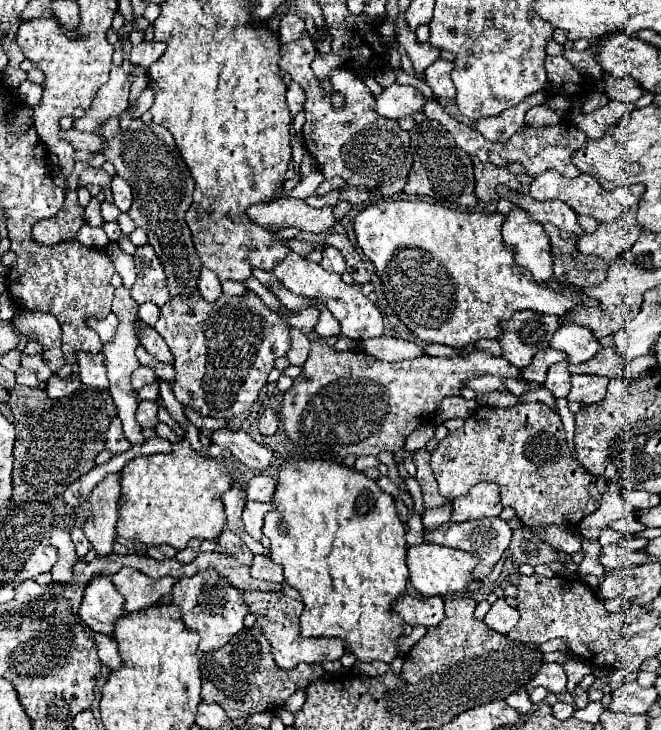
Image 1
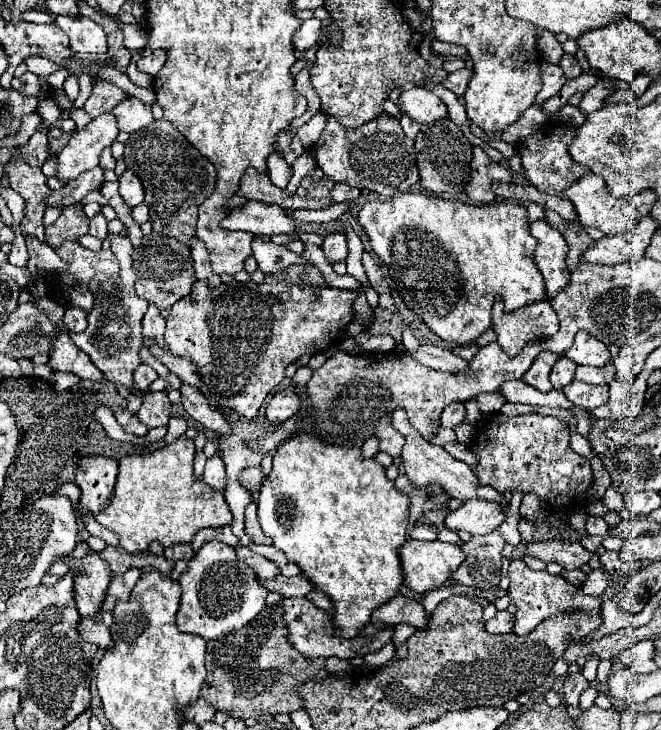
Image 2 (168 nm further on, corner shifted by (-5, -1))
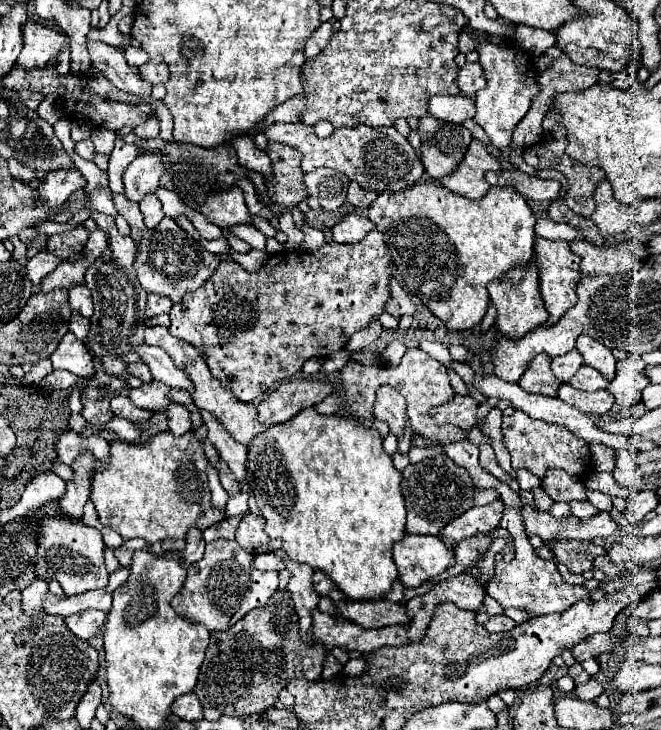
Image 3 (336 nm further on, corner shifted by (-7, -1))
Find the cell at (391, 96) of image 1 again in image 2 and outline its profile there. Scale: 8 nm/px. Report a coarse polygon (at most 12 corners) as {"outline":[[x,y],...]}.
{"outline":[[427,87],[401,93],[401,109],[417,123],[447,117],[447,105]]}

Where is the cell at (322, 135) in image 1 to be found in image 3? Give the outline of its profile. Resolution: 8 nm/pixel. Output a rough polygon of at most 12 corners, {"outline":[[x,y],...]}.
{"outline":[[275,123],[305,173],[329,167],[363,189],[397,193],[425,173],[395,127],[359,125],[321,139]]}

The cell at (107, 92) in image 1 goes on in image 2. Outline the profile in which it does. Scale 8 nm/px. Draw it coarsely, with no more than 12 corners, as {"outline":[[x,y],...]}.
{"outline":[[103,113],[77,131],[57,157],[57,179],[69,183],[99,165],[119,135]]}

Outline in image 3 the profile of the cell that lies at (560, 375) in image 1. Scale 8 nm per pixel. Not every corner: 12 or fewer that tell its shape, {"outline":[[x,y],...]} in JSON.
{"outline":[[575,349],[551,361],[555,377],[567,383],[583,365]]}

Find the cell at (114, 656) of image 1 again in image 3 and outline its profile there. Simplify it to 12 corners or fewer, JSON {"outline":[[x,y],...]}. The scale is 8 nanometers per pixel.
{"outline":[[103,611],[65,617],[65,625],[89,641],[105,625]]}

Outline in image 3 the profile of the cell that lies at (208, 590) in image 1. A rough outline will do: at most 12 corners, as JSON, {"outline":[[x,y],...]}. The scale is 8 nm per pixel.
{"outline":[[235,541],[207,543],[171,607],[227,631],[277,591]]}

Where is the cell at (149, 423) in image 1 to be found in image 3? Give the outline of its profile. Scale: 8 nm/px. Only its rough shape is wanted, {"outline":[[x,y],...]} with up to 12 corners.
{"outline":[[151,381],[131,389],[129,399],[141,409],[165,413],[173,403],[171,387]]}

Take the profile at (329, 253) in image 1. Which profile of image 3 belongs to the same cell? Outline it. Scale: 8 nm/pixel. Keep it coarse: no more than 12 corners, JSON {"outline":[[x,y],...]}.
{"outline":[[347,215],[331,229],[333,241],[361,241],[375,225],[367,217]]}

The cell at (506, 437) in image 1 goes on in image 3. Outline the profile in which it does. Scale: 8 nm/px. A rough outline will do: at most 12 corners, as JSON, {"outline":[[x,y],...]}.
{"outline":[[515,409],[503,417],[513,469],[545,479],[591,471],[591,453],[567,427]]}

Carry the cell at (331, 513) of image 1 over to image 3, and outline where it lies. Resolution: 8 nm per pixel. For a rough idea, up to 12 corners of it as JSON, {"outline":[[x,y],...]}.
{"outline":[[307,407],[255,437],[265,533],[353,601],[405,537],[377,431]]}

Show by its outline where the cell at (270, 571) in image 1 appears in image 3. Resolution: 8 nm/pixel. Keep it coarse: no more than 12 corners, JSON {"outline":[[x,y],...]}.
{"outline":[[275,553],[253,557],[259,571],[283,571],[285,561]]}

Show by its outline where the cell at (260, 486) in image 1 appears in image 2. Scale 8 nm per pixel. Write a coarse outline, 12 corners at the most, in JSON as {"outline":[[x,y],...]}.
{"outline":[[249,467],[241,473],[245,489],[259,489],[265,479],[263,471]]}

